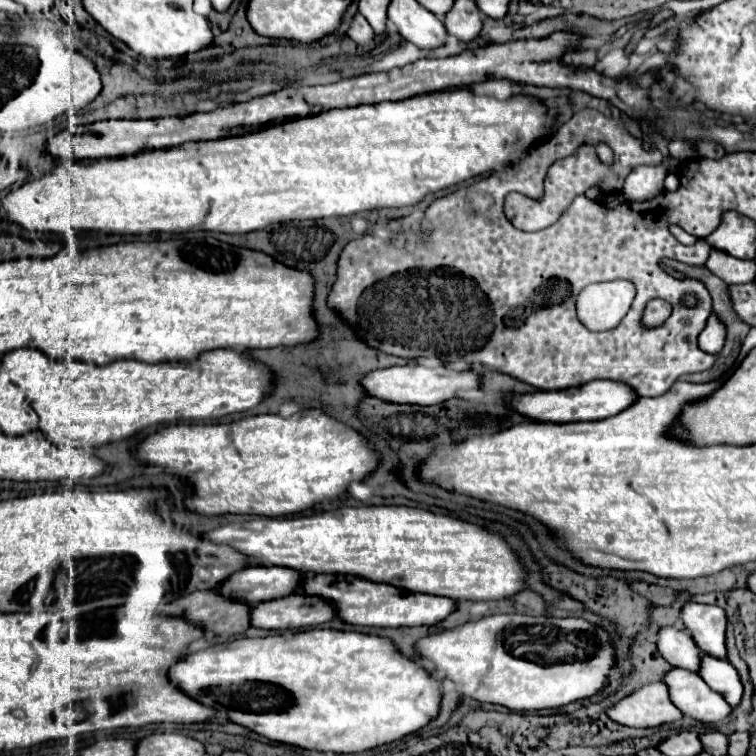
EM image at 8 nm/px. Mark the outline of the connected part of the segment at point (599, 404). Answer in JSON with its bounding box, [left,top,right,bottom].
[511,380,637,422]

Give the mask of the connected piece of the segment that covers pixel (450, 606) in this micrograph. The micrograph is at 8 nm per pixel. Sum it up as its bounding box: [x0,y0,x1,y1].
[303,574,455,626]

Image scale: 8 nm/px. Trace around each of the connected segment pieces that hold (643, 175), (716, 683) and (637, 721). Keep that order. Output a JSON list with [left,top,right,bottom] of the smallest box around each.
[[623,156,680,202],[699,656,743,706],[607,684,683,728]]

